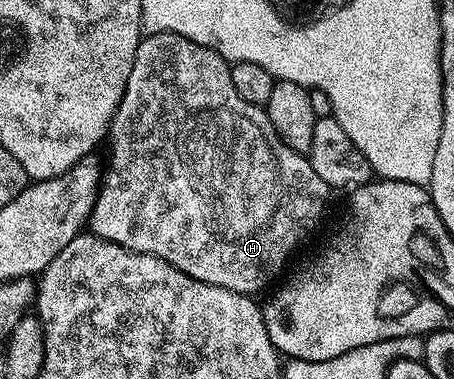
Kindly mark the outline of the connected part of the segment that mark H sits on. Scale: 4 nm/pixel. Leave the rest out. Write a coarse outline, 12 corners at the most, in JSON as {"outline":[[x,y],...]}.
{"outline":[[142,37],[88,229],[257,296],[331,188]]}

